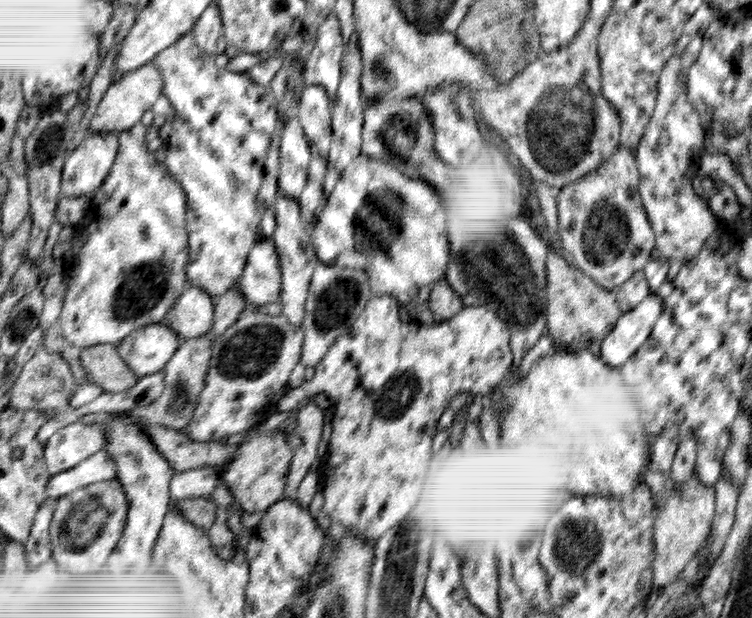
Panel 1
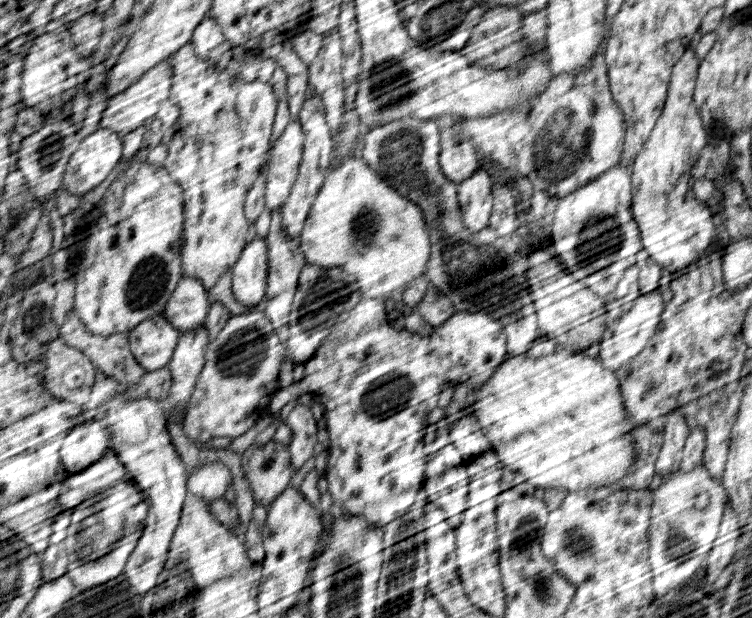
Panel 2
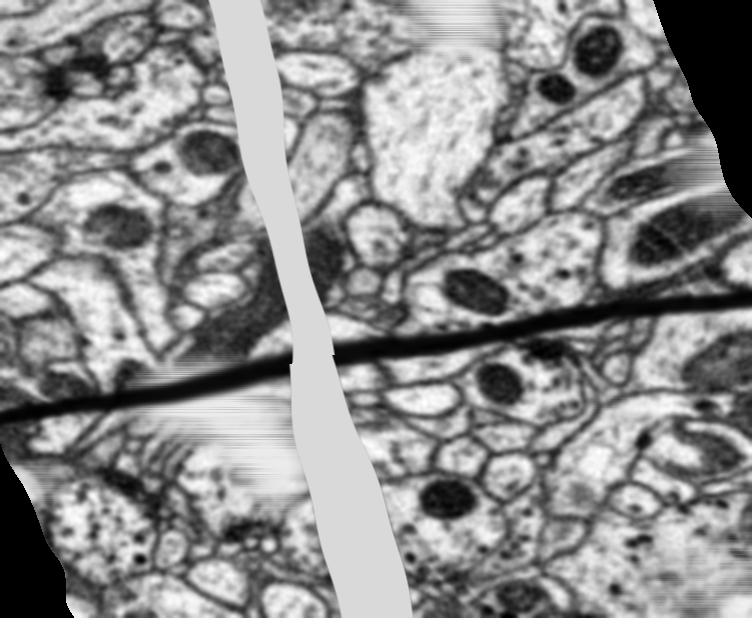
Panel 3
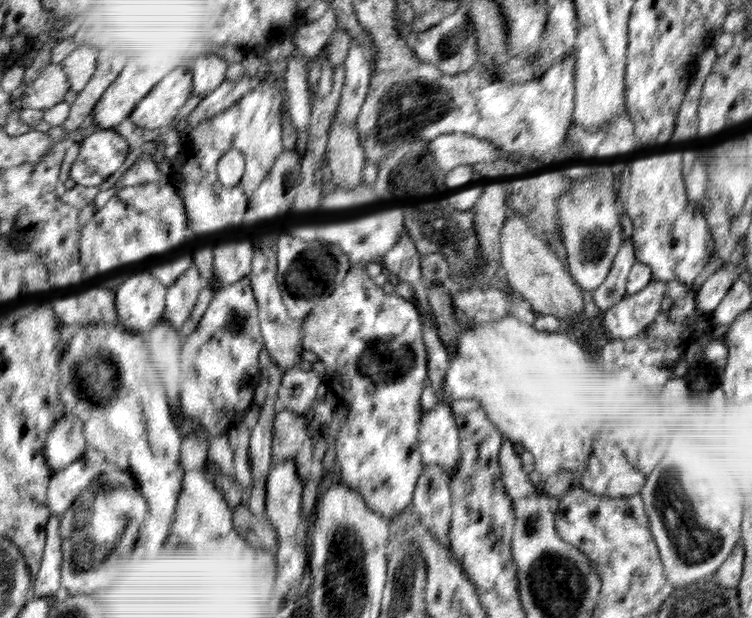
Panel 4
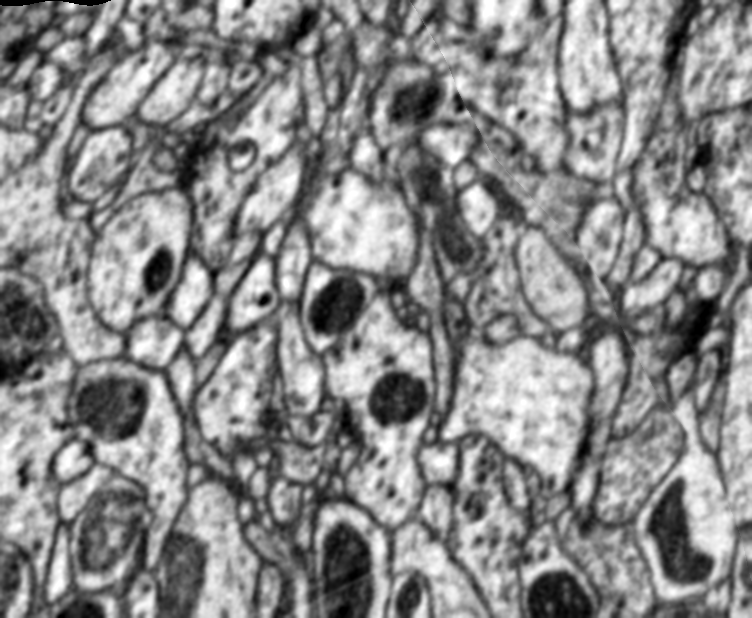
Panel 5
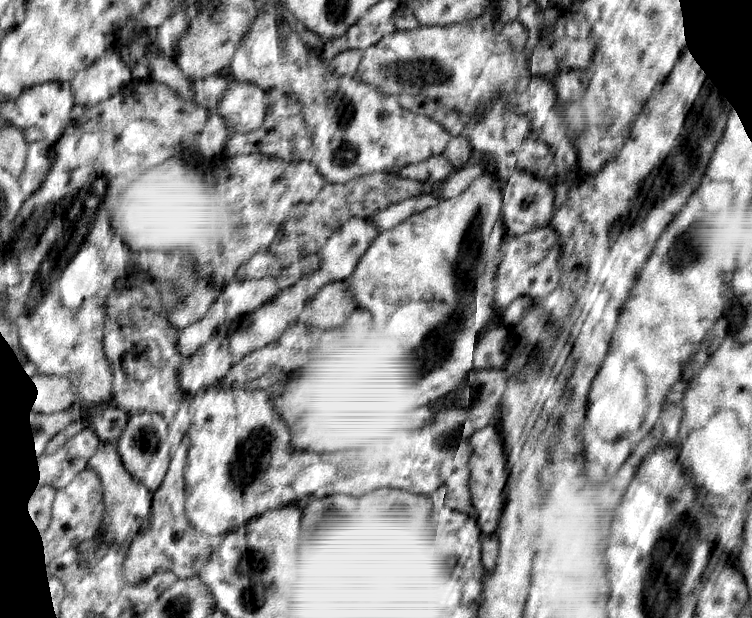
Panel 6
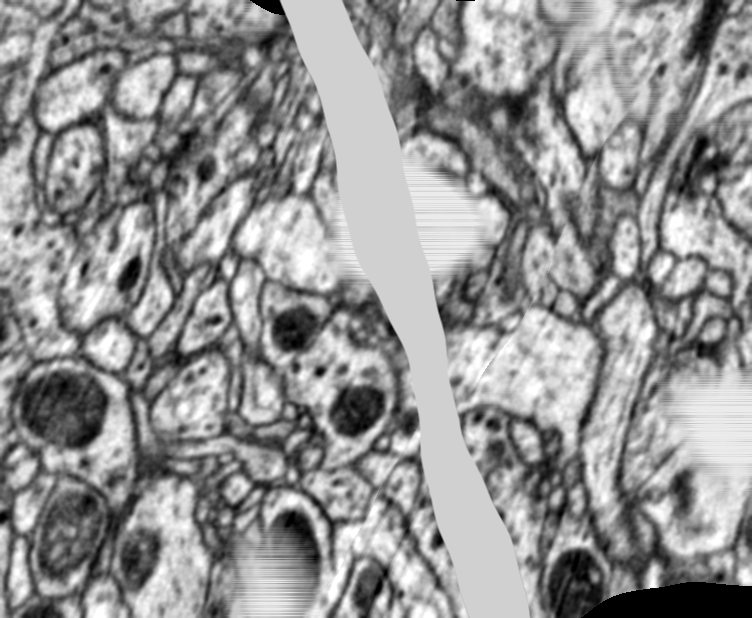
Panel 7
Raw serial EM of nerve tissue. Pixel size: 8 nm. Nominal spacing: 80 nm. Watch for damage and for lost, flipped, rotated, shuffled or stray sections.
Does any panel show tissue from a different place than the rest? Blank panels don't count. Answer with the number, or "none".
6

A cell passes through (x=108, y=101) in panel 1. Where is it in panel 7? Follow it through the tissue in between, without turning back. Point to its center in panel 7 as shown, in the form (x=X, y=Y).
(x=139, y=94)

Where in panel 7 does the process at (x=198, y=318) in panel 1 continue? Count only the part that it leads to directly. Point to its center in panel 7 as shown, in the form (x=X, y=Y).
(x=159, y=295)

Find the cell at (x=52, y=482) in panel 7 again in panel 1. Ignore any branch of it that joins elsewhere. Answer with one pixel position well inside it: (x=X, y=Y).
(x=98, y=468)

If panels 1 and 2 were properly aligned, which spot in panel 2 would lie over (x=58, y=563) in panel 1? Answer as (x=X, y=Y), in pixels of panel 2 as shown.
(x=76, y=574)

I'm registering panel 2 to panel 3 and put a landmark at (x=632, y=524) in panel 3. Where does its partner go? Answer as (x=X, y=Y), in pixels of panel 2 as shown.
(x=56, y=434)

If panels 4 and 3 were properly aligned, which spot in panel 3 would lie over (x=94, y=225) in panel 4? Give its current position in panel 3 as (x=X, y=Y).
(x=420, y=572)

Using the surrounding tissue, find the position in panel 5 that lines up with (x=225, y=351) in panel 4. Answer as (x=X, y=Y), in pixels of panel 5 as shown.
(x=241, y=392)

